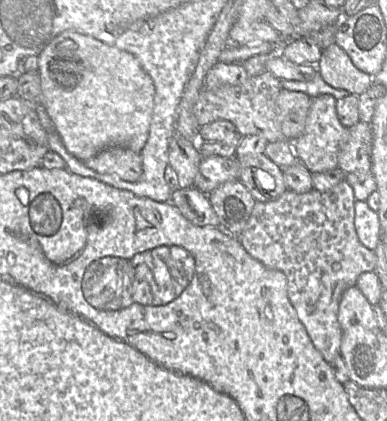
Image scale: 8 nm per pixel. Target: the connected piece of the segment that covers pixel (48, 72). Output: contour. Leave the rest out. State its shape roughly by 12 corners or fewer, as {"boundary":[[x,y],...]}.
{"boundary":[[65,31],[42,106],[84,162],[142,151],[155,87],[135,56]]}

